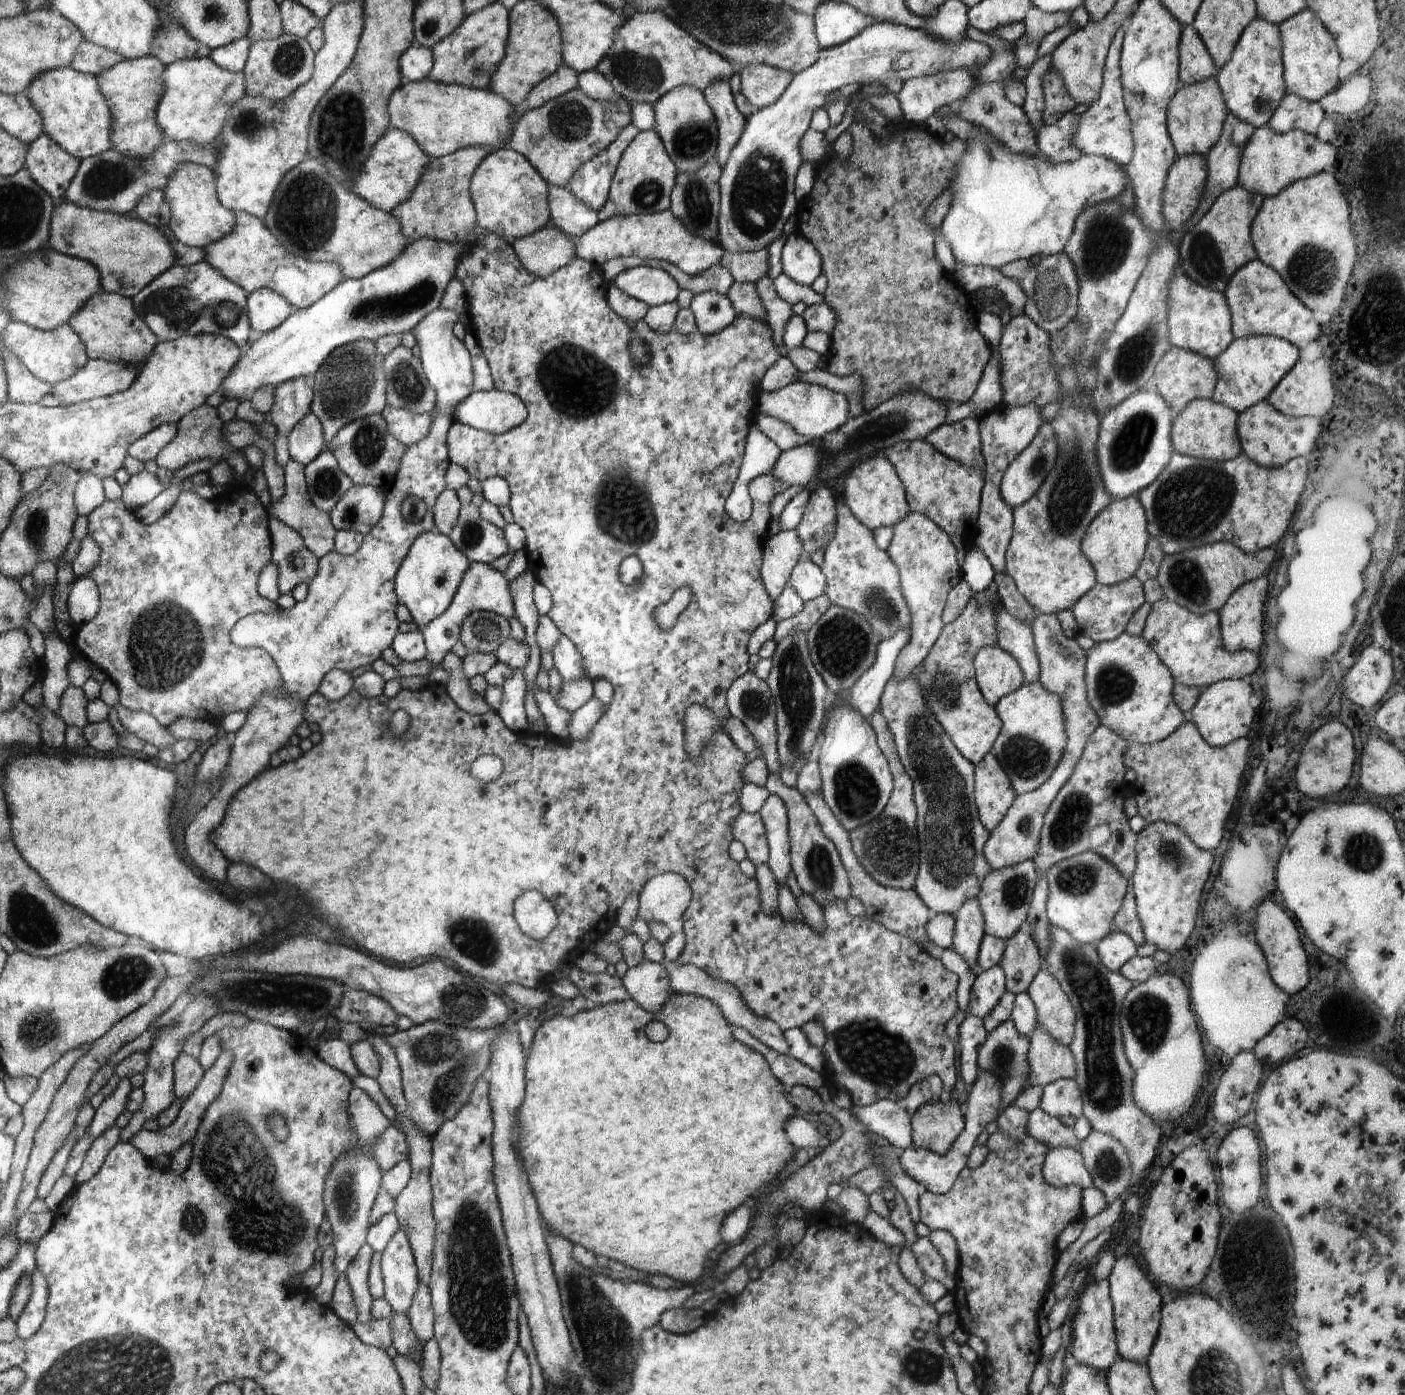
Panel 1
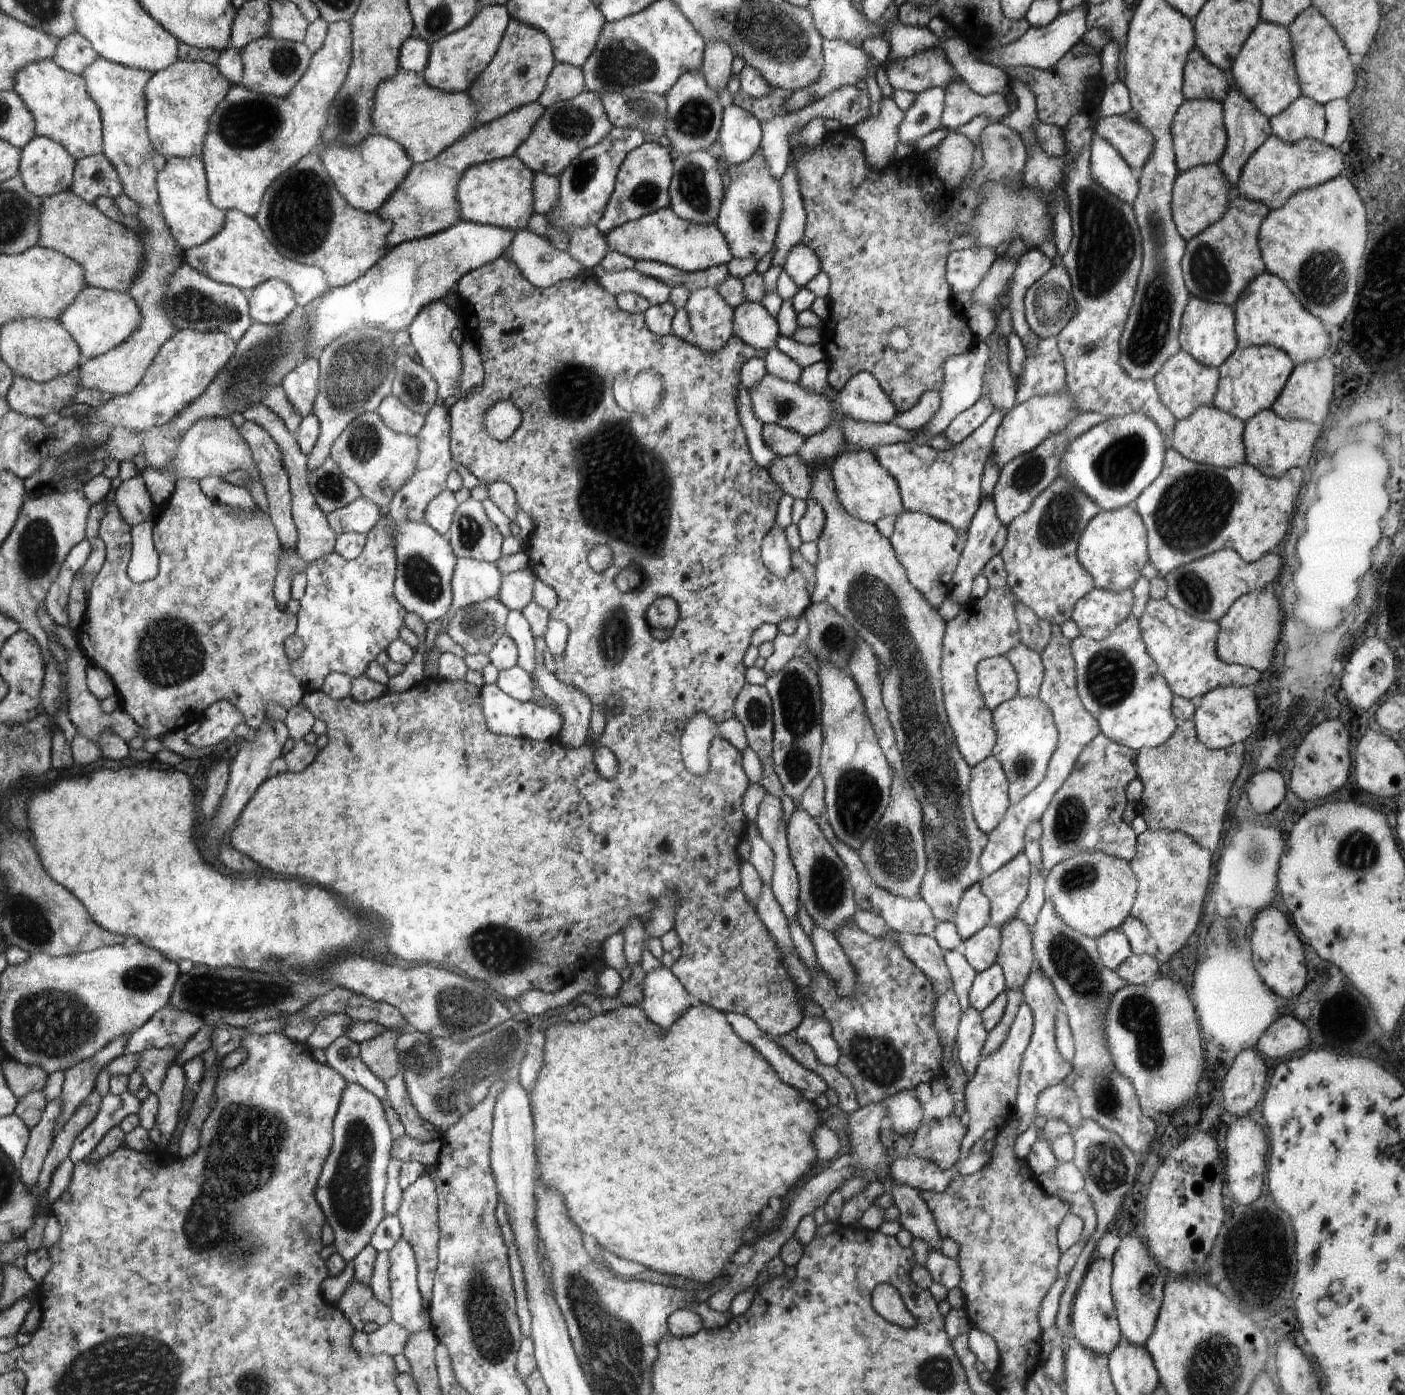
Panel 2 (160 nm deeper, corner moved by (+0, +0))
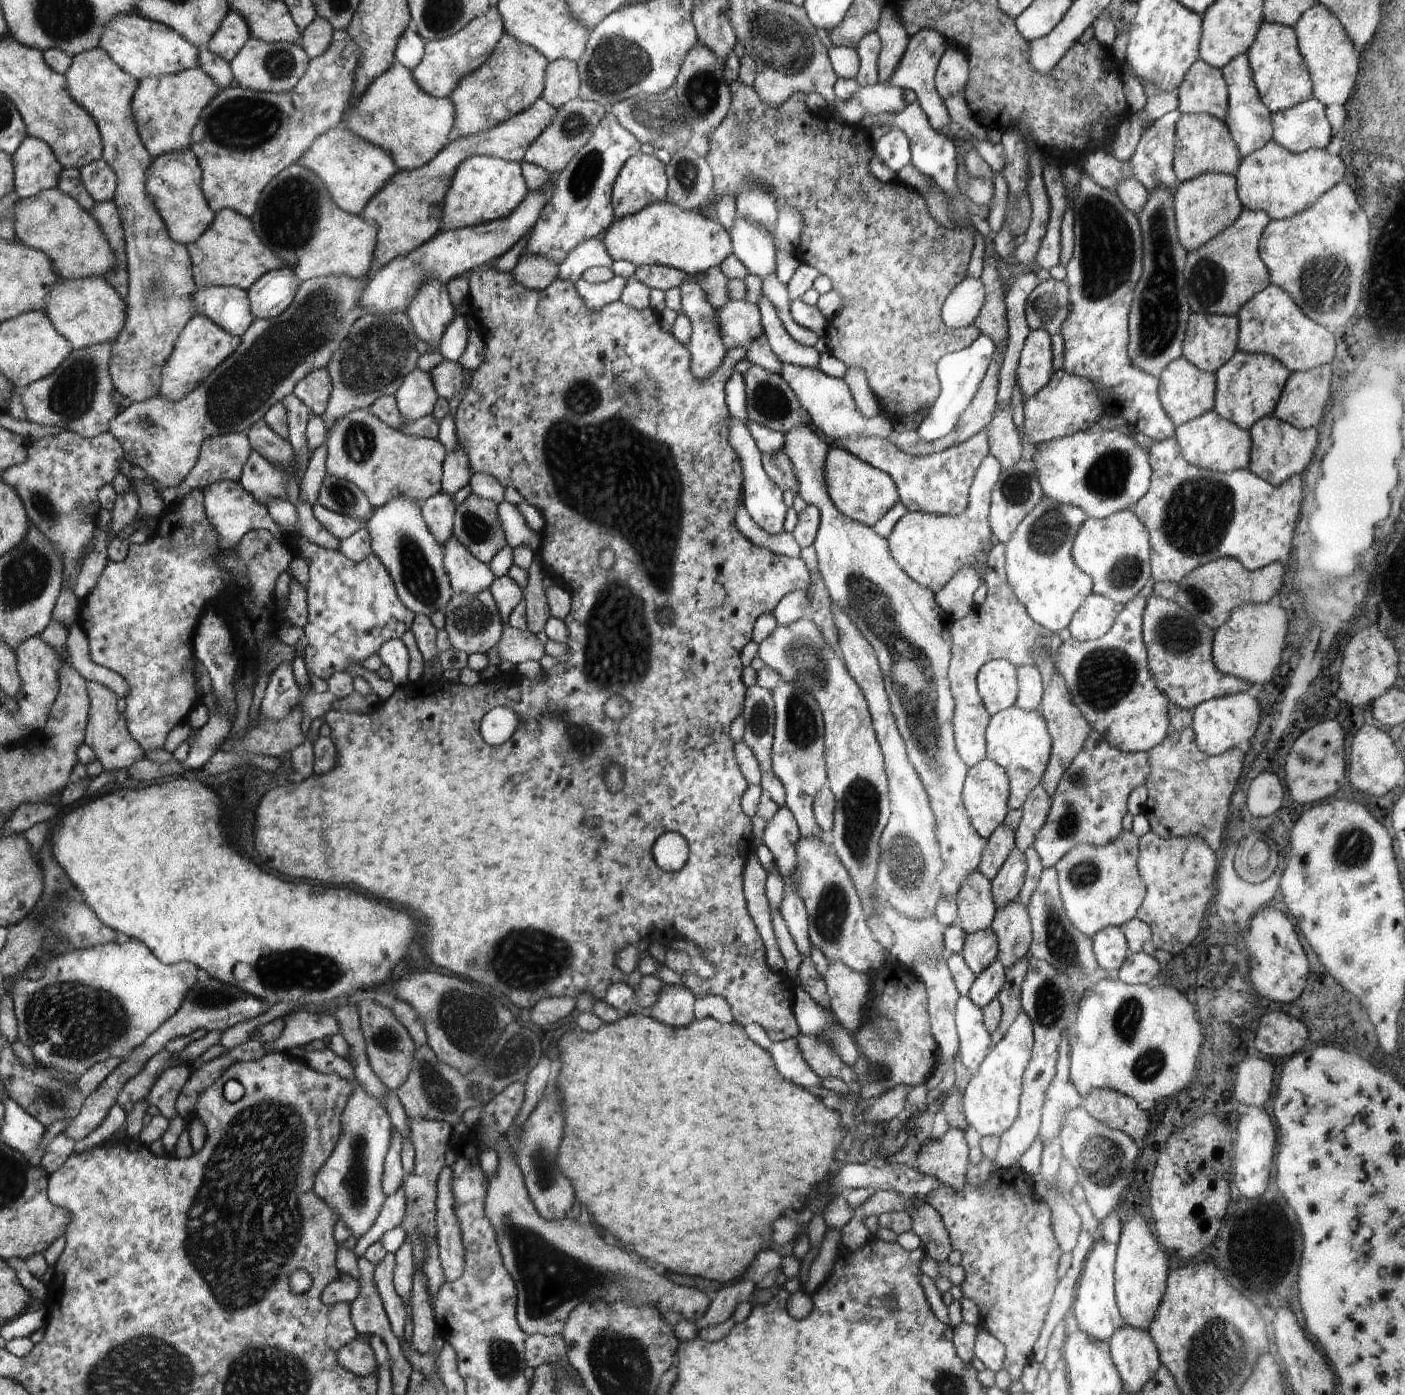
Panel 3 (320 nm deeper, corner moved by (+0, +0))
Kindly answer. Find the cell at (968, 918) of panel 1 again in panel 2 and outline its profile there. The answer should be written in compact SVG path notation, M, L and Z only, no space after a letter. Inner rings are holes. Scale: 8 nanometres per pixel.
M976 881L960 899L955 925L962 940L975 935L982 927L990 924L991 906L988 897L982 892L981 881Z

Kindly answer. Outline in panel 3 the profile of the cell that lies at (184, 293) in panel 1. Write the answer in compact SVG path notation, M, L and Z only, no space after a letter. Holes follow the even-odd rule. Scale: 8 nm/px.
M240 287L197 288L198 315L207 316L220 328L241 337L250 329L256 312L251 311L252 291Z

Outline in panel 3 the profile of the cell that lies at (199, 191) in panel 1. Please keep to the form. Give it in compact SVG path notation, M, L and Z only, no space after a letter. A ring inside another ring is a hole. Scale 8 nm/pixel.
M190 149L157 156L147 170L147 193L166 222L171 239L179 245L187 245L200 238L215 220L216 212L203 195L202 178L198 157Z

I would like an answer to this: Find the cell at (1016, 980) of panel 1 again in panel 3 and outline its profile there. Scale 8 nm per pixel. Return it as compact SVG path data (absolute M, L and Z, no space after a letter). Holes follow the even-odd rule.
M1020 900L998 908L991 929L997 938L997 959L1005 968L1029 954L1032 927L1027 908Z

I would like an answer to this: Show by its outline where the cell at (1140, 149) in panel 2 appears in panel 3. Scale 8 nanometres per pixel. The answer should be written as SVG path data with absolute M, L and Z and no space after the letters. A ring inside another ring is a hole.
M1179 109L1170 111L1160 118L1157 118L1138 139L1134 154L1129 158L1133 178L1150 192L1159 187L1169 190L1169 194L1174 198L1179 184L1175 170L1173 169L1173 156L1175 149L1175 126L1182 112Z

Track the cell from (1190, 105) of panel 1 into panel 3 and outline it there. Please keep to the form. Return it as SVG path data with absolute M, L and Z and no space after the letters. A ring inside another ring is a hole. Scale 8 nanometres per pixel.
M1206 113L1181 114L1175 126L1173 156L1173 169L1179 183L1192 180L1202 173L1235 175L1241 160L1241 154L1225 122Z

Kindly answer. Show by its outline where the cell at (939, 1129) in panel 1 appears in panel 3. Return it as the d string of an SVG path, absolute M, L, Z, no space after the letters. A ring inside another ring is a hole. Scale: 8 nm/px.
M950 1127L943 1138L931 1138L922 1144L917 1162L922 1174L938 1179L940 1184L954 1188L956 1192L965 1187L968 1174L972 1172L968 1159L969 1145L964 1131Z

